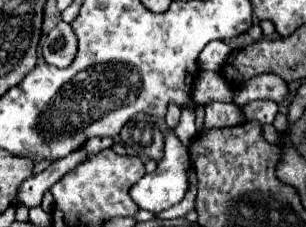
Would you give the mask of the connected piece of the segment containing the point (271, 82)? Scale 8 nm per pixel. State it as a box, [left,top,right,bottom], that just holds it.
[234,74,290,106]

